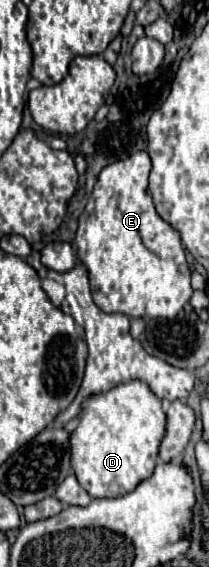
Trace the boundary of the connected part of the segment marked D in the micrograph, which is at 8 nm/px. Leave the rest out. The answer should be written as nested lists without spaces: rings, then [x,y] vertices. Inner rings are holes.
[[[141,380],[119,384],[83,402],[79,424],[71,432],[71,466],[91,498],[117,498],[153,474],[163,436],[165,412],[151,388]]]

